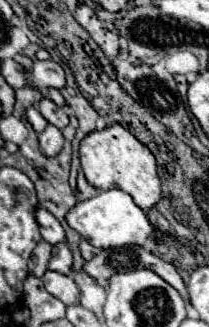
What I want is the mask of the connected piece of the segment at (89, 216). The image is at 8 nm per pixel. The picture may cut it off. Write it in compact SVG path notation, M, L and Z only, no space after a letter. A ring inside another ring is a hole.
M121 189L99 191L95 197L79 201L67 213L67 223L93 247L123 247L123 245L145 245L149 235L155 233L147 215L135 205L135 201Z

